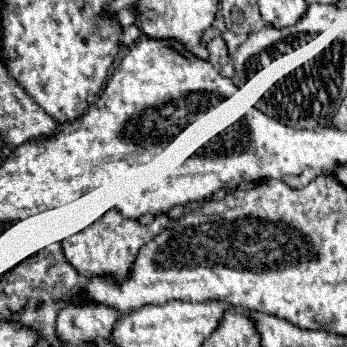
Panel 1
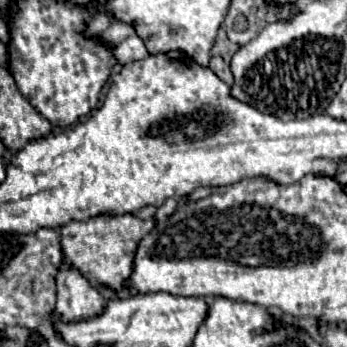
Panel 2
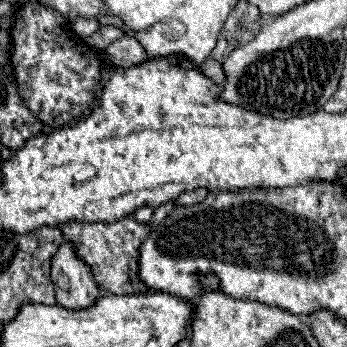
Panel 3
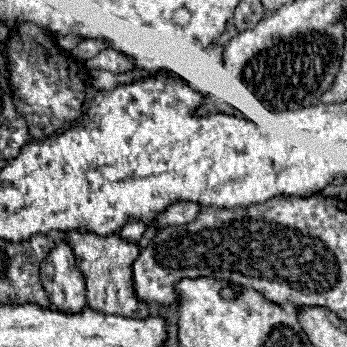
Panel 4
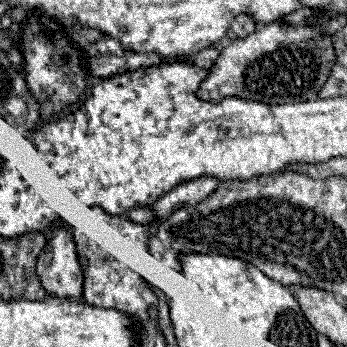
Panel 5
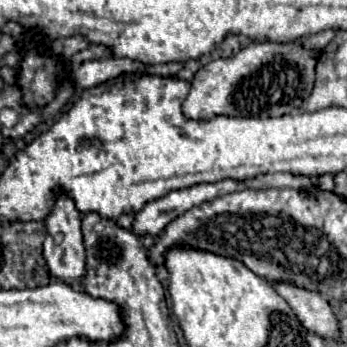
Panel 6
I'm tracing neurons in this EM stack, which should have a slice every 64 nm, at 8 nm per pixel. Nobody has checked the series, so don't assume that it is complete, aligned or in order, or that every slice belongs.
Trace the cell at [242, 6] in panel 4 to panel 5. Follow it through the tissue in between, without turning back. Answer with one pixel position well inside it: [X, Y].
[245, 25]

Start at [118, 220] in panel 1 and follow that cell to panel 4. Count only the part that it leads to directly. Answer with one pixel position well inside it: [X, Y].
[106, 263]

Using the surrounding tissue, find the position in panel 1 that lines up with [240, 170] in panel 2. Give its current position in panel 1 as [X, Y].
[246, 179]

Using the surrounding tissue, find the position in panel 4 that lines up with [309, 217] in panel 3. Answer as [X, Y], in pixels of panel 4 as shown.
[303, 228]

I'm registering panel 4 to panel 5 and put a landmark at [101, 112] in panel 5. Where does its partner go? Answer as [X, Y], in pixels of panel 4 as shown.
[90, 129]

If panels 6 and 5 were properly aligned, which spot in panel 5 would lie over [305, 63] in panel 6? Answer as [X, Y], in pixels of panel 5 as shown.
[310, 57]

